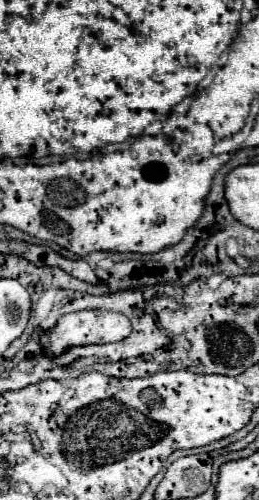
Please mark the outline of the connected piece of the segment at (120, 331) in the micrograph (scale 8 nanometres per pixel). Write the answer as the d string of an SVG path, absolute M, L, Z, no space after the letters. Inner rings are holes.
M75 311L59 318L53 331L41 337L41 345L47 355L59 355L69 347L89 345L89 343L114 343L128 337L132 331L129 319L120 312L114 311Z

